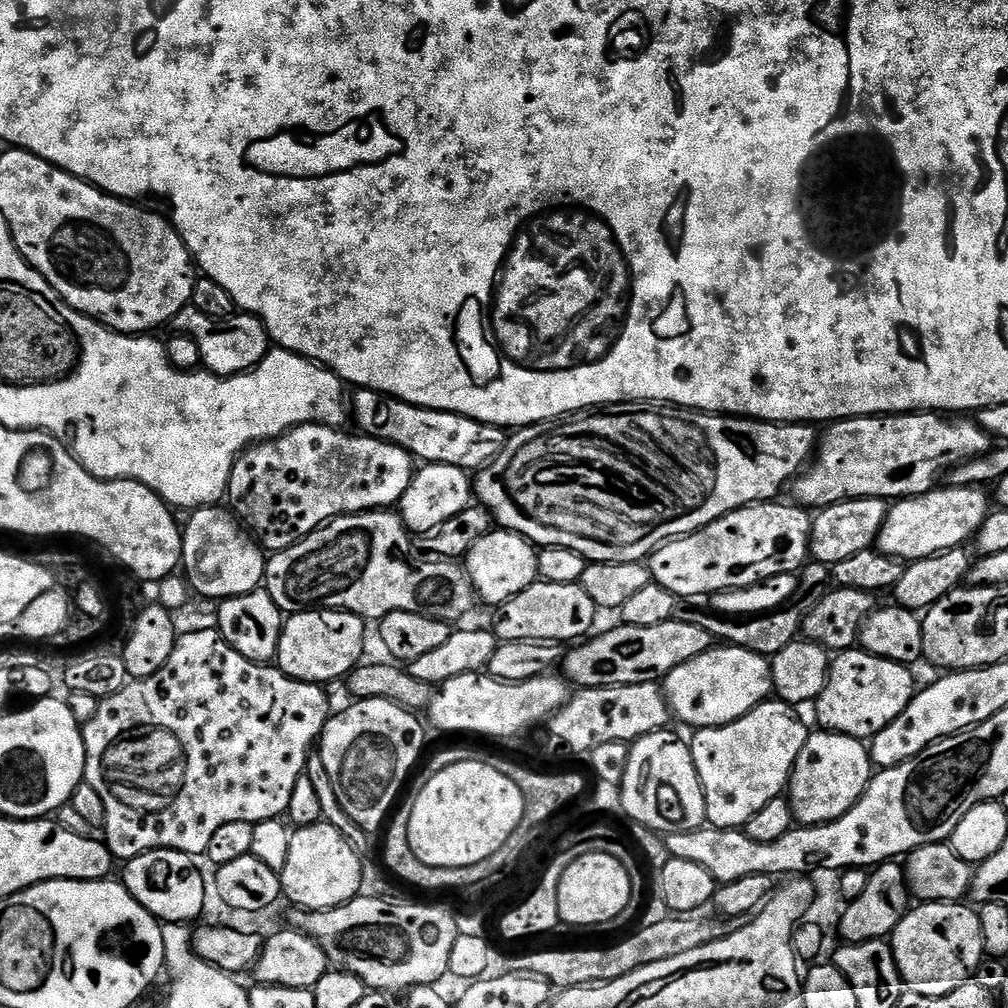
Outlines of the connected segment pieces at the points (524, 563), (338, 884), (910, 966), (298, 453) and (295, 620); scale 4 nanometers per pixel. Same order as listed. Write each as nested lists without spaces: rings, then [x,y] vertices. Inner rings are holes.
[[[489,530],[474,542],[474,546],[470,546],[463,557],[462,567],[468,574],[473,593],[491,606],[499,606],[535,583],[538,576],[536,553],[537,549],[531,543],[522,542],[521,537],[507,530]]]
[[[321,822],[318,824],[311,824],[305,828],[297,827],[295,831],[292,832],[292,837],[290,838],[290,854],[286,854],[286,866],[280,871],[280,887],[282,889],[283,895],[286,897],[286,900],[288,896],[290,903],[297,904],[295,906],[297,909],[307,910],[310,912],[325,912],[325,910],[328,908],[337,908],[338,906],[342,906],[346,902],[350,902],[360,895],[359,884],[360,879],[363,876],[361,865],[362,857],[351,850],[351,847],[346,838],[332,824]]]
[[[924,902],[913,907],[898,922],[890,937],[892,953],[901,978],[911,991],[919,996],[945,996],[969,983],[976,967],[984,959],[984,943],[982,942],[982,926],[980,913],[975,907],[967,908],[964,902]]]
[[[324,422],[300,424],[272,440],[262,440],[245,448],[232,463],[227,503],[232,503],[235,519],[255,537],[261,549],[269,553],[281,552],[336,516],[387,509],[395,505],[410,486],[414,467],[407,452],[383,440],[375,440],[373,436],[347,436],[328,426]]]
[[[309,610],[289,615],[280,632],[280,641],[276,651],[275,663],[281,672],[291,680],[301,680],[303,684],[328,686],[331,680],[347,677],[351,669],[361,663],[360,647],[364,644],[365,621],[359,616],[351,616],[348,612],[335,610]]]

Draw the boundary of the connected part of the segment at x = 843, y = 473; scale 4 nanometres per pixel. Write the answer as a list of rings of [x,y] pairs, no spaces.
[[[935,412],[897,414],[894,416],[859,416],[837,420],[825,427],[814,459],[791,481],[791,499],[808,510],[828,508],[843,500],[882,500],[895,502],[910,496],[921,496],[937,487],[936,480],[952,468],[986,454],[993,447],[993,437],[968,418],[945,418]]]

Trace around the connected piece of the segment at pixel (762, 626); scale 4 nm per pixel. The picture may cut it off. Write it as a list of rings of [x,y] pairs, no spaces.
[[[809,562],[799,573],[800,585],[796,588],[792,600],[788,600],[777,612],[768,612],[765,616],[715,616],[708,612],[702,617],[704,628],[717,641],[727,642],[737,648],[757,652],[759,656],[771,658],[778,654],[791,640],[797,639],[804,625],[806,614],[818,606],[820,599],[830,590],[830,568],[826,564]]]

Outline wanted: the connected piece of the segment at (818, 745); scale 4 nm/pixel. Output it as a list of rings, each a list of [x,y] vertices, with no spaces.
[[[816,730],[809,735],[788,782],[786,799],[800,826],[828,824],[842,818],[860,801],[874,775],[874,765],[865,741],[837,732]]]

